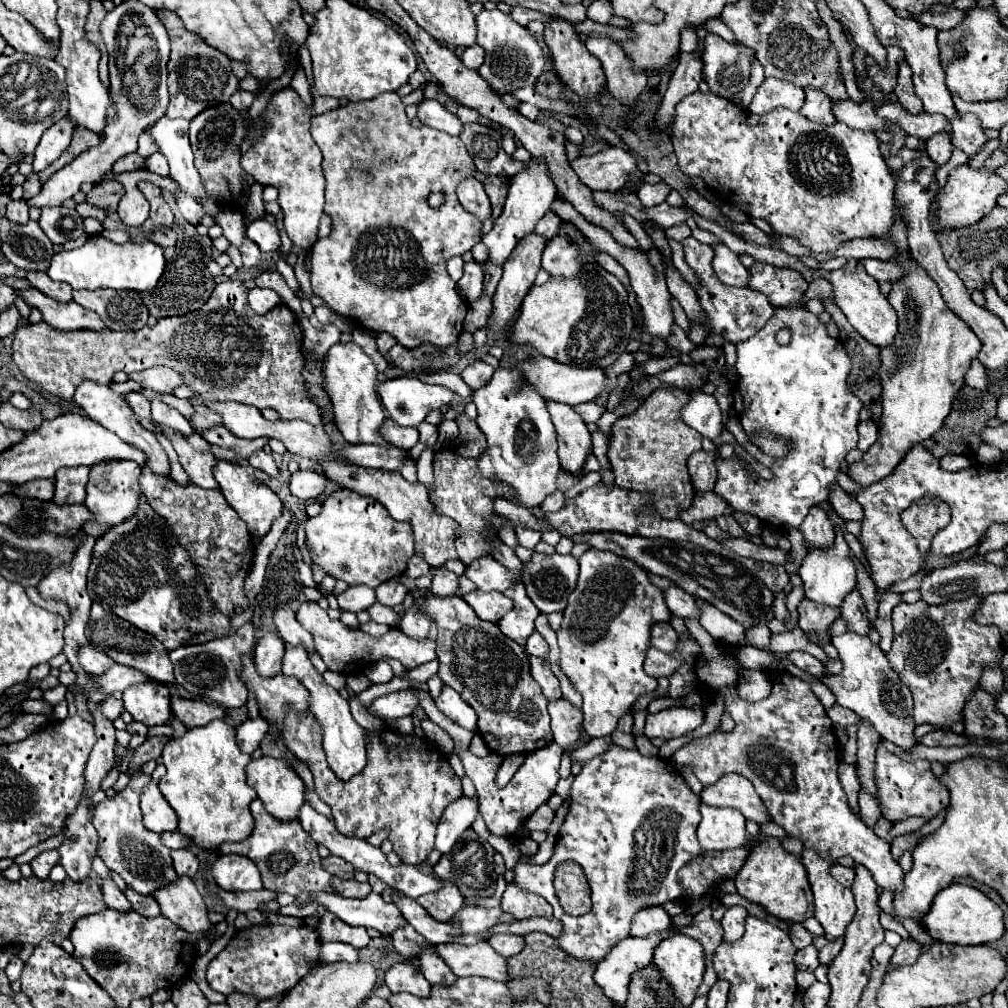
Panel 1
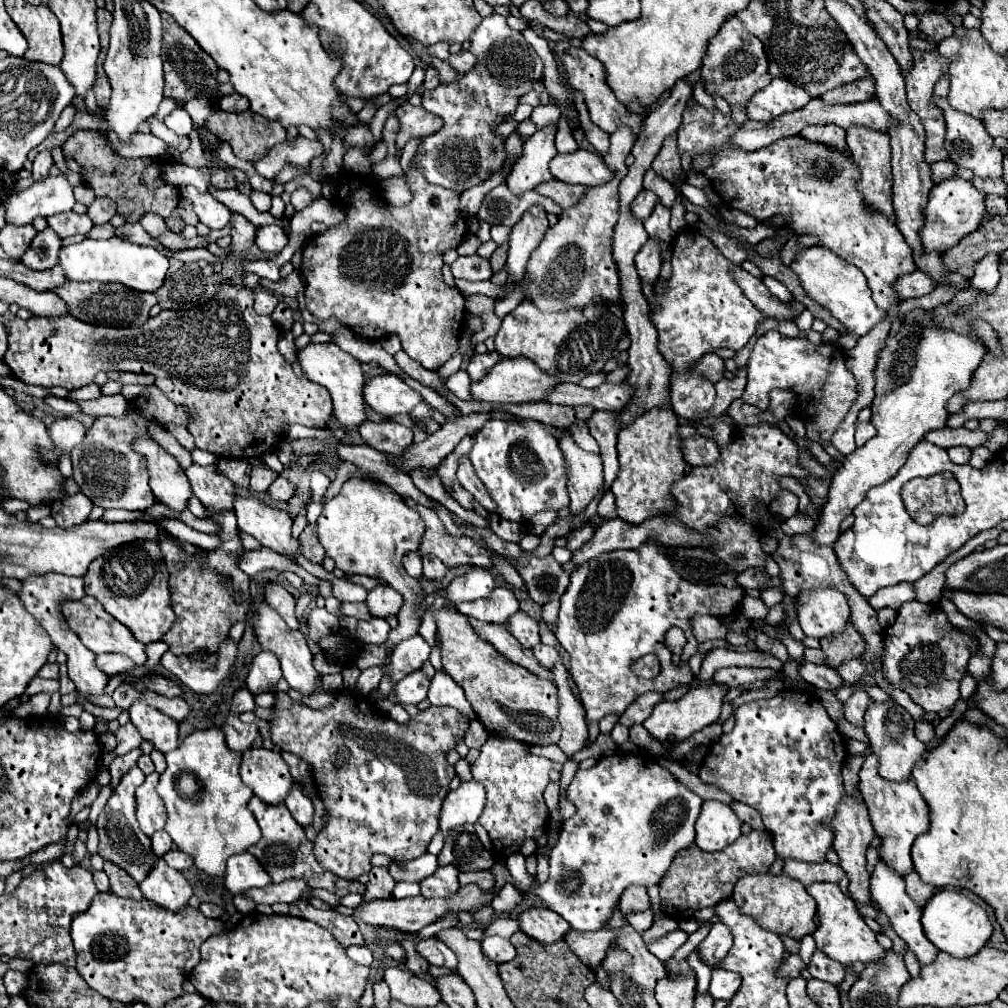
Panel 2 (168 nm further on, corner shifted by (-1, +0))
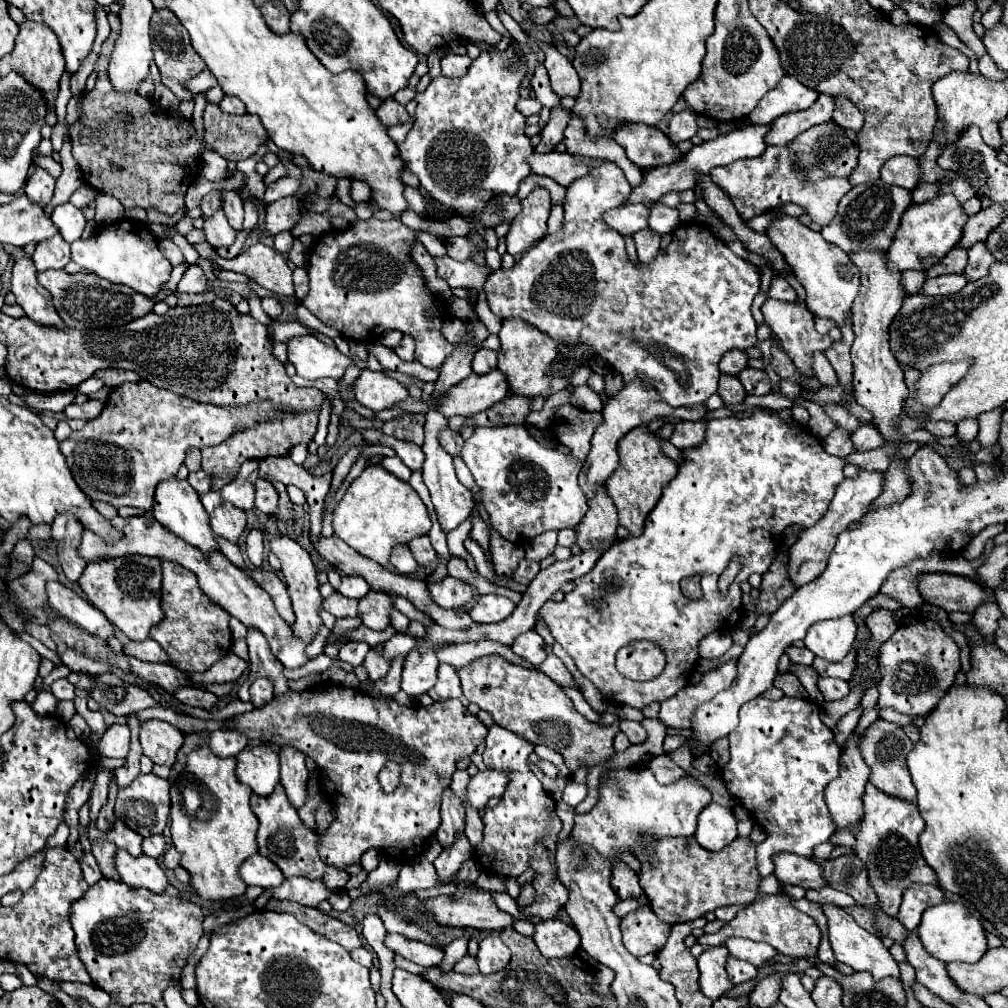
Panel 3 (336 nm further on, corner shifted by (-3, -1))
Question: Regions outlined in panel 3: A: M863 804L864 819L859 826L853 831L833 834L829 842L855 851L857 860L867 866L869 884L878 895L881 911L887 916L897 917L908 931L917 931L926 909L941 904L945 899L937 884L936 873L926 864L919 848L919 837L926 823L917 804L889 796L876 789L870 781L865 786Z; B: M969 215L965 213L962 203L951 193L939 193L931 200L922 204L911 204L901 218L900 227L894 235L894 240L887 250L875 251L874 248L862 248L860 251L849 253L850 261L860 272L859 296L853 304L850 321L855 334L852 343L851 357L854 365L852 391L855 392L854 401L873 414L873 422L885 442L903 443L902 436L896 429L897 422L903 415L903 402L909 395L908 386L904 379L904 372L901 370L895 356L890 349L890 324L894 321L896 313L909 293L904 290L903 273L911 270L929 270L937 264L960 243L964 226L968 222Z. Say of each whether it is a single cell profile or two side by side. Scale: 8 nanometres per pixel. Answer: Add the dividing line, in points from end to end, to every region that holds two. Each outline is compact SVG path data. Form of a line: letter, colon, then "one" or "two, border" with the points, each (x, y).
A: two, border (936, 883), (914, 882), (902, 894), (897, 916)
B: two, border (888, 250), (887, 267), (890, 270), (903, 272)

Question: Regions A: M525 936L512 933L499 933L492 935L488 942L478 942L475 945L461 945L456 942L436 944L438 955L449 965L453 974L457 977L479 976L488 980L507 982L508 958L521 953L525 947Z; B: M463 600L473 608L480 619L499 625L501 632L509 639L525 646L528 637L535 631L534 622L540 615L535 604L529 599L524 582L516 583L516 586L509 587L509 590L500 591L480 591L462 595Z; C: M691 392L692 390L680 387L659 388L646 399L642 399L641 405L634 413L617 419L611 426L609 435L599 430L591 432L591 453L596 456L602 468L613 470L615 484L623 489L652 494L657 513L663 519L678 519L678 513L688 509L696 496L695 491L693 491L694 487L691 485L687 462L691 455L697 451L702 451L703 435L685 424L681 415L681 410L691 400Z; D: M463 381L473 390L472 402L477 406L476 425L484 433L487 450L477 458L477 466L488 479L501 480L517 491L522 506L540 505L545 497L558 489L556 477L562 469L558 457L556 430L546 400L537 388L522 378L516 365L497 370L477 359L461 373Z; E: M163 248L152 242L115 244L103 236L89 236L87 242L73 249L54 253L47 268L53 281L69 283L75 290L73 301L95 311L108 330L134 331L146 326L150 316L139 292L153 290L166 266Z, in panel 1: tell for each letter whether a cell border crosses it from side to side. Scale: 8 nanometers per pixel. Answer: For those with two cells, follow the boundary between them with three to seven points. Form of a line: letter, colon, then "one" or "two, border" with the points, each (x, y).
A: two, border (488, 941), (498, 952), (507, 958)
B: two, border (504, 592), (513, 602), (513, 605), (498, 623)
C: two, border (609, 435), (607, 439), (608, 449), (605, 455), (611, 468)
D: two, border (495, 369), (488, 381), (474, 392)
E: two, border (75, 291), (77, 289), (108, 287), (115, 289), (129, 288), (138, 292)

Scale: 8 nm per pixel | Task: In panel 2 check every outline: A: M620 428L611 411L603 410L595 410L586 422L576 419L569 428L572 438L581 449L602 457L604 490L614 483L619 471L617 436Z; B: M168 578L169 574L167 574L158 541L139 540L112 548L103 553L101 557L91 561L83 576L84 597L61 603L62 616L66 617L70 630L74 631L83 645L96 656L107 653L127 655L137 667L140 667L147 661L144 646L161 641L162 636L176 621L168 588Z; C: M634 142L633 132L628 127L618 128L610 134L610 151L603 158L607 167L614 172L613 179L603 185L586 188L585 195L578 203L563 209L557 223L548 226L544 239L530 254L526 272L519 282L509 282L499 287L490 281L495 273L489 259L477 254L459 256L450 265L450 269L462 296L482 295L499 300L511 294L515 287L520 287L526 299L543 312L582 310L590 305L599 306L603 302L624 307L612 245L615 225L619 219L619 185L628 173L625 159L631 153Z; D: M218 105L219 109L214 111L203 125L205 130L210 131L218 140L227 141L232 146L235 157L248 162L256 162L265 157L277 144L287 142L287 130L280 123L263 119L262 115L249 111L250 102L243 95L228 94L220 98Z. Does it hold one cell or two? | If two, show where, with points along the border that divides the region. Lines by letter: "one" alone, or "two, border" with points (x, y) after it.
A: two, border (586, 422), (589, 434), (599, 446), (599, 453)
B: two, border (85, 594), (93, 596), (106, 611), (119, 620), (144, 645)
C: two, border (455, 280), (457, 278), (470, 281), (489, 280)
D: two, border (219, 107), (221, 110), (231, 113), (240, 113), (248, 110)

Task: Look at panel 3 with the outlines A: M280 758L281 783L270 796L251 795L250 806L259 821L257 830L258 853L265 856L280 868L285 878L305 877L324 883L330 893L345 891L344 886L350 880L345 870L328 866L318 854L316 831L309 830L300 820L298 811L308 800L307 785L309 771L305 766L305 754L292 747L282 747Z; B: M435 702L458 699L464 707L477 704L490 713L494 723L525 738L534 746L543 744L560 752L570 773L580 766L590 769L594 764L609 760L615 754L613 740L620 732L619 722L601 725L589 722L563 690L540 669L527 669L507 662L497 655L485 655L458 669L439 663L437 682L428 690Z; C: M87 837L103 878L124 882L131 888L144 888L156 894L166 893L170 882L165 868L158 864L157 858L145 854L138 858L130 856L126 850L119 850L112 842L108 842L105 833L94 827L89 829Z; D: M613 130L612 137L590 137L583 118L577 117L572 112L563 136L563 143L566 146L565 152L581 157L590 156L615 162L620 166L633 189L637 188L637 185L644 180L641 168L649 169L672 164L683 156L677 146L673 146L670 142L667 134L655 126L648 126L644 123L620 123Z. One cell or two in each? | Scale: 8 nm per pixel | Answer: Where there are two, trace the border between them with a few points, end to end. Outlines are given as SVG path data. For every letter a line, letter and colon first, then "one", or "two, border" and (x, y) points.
A: two, border (280, 784), (287, 799), (297, 809)
B: two, border (456, 669), (455, 672), (462, 693), (470, 702)
C: two, border (118, 849), (115, 854), (115, 870), (121, 881)
D: two, border (610, 137), (623, 149), (627, 157), (640, 168)

